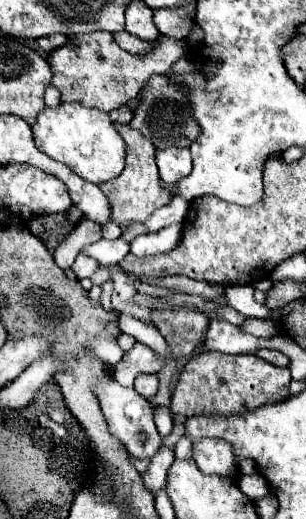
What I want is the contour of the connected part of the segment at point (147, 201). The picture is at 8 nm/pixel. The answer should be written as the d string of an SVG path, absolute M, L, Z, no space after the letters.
M115 124L119 134L123 136L125 144L127 144L127 166L125 170L109 180L109 182L103 182L99 188L103 190L103 194L109 198L109 204L113 208L113 214L111 214L111 220L115 224L121 224L121 222L145 222L147 216L165 206L167 202L171 202L171 192L165 190L159 174L157 174L157 164L155 164L155 146L151 146L151 140L147 140L143 134L139 134L137 130L133 130L131 126L121 126L121 124Z

